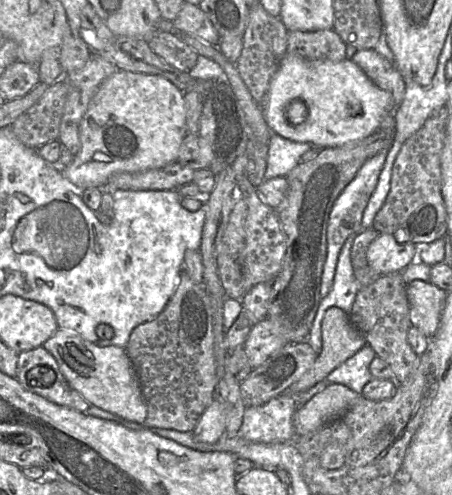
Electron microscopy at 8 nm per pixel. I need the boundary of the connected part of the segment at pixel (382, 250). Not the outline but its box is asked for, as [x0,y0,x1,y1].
[367,234,418,275]

